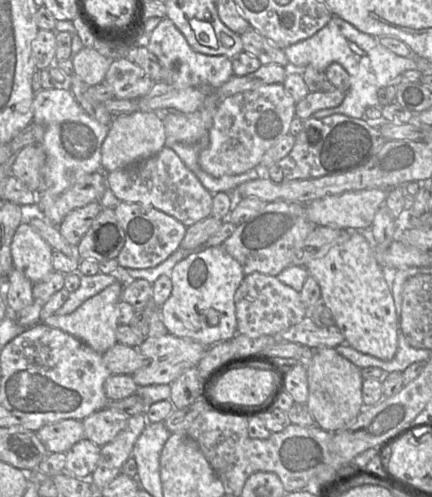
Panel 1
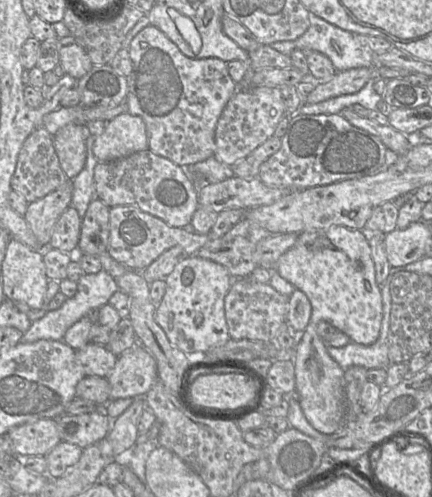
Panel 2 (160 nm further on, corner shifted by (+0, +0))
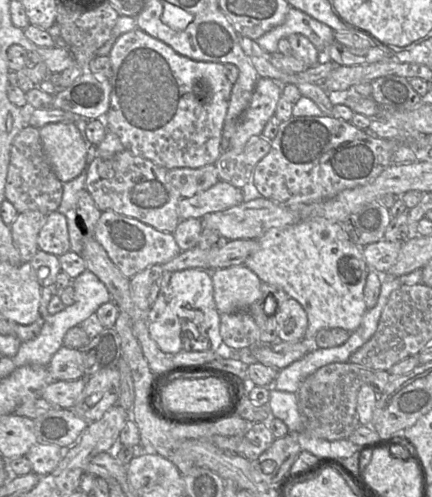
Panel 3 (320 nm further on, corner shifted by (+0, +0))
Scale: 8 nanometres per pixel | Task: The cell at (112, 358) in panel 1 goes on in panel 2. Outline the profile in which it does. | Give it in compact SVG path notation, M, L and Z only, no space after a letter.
M88 343L84 347L75 350L75 356L86 376L99 377L107 377L113 370L118 358L105 345L94 343Z

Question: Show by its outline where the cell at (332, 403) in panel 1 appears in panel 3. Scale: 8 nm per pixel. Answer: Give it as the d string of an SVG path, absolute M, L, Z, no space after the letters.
M314 217L284 227L272 228L258 238L259 249L245 263L263 283L281 287L297 300L308 317L304 339L313 343L321 329L355 331L367 312L364 287L369 269L363 248L355 244L339 222Z

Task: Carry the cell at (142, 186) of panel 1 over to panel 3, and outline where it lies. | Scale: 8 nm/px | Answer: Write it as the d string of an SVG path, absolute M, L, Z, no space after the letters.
M124 150L109 158L96 157L88 167L85 189L102 212L113 211L137 219L158 231L173 233L181 221L178 215L178 203L182 197L167 179L167 171L150 160Z

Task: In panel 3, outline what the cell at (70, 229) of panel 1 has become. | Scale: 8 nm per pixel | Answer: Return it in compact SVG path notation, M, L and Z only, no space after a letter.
M59 211L51 212L41 228L37 245L39 250L60 256L70 251L70 240L66 217Z

